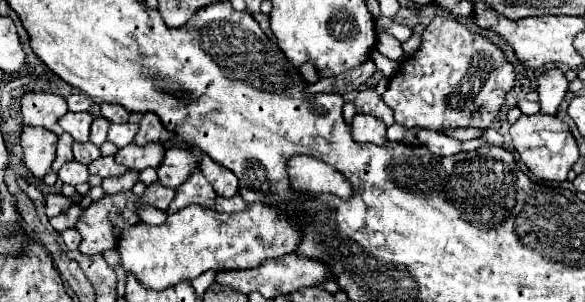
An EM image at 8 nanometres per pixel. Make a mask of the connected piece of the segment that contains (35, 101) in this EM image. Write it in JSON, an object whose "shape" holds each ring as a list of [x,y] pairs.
{"shape":[[[29,92],[21,100],[21,112],[25,126],[41,126],[55,132],[57,136],[63,134],[63,128],[57,120],[67,112],[65,98],[57,94]]]}

